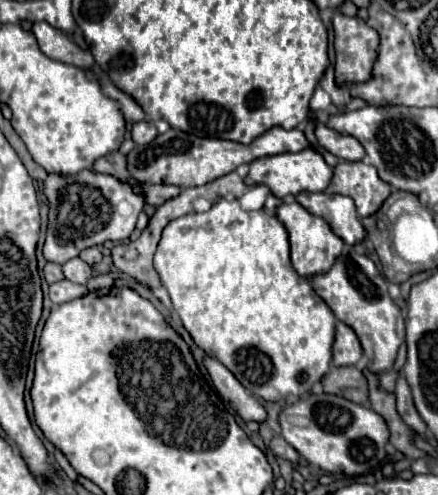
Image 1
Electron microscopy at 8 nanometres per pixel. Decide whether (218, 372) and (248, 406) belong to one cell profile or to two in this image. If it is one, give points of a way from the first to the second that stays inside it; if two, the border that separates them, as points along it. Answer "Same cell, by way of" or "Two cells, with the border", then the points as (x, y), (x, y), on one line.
Same cell, by way of (223, 389)

